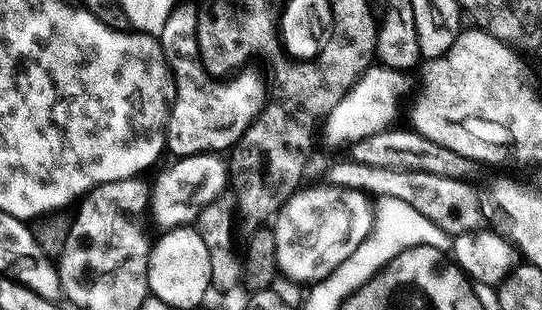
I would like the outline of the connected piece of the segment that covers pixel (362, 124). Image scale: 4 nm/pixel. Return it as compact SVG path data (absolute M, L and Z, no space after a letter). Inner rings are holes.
M373 64L357 80L357 84L339 101L334 110L325 119L325 134L331 142L350 144L365 136L373 136L382 130L390 130L396 125L395 117L399 114L399 97L407 90L408 75L402 70L390 70L387 66Z

